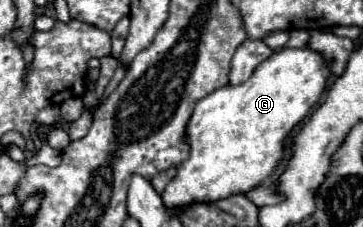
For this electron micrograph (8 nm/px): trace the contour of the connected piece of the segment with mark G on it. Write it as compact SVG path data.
M283 48L263 60L247 82L239 86L223 86L201 98L187 124L191 154L177 166L177 176L165 188L165 208L173 210L173 206L181 206L181 202L215 202L217 198L229 198L259 186L283 160L285 138L299 122L305 120L305 116L309 116L325 90L329 74L331 68L321 52L311 48Z

